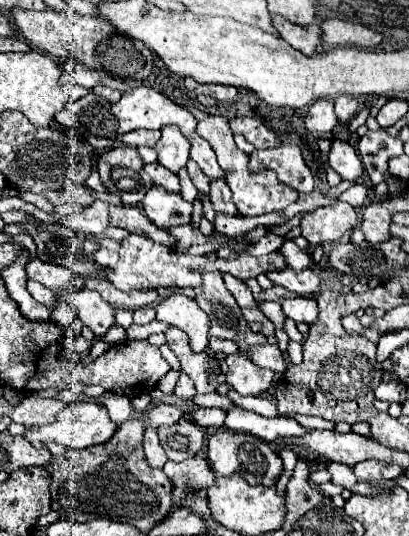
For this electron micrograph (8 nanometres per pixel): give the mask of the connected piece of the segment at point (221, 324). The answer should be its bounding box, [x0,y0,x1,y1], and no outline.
[195,272,267,356]

